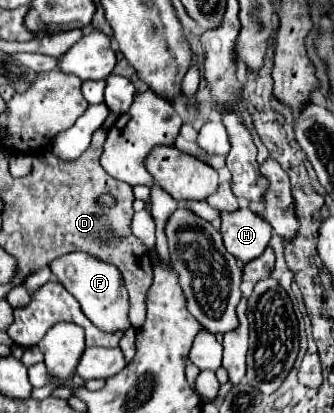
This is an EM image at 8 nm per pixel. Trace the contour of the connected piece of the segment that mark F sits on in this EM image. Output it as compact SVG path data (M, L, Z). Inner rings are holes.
M69 253L61 259L55 259L51 271L57 277L57 281L65 285L65 289L79 301L85 317L95 327L99 327L105 333L127 331L131 327L129 317L127 317L129 297L127 297L127 291L123 287L123 279L117 267L113 267L111 263L93 259L91 255L85 255L85 253Z

